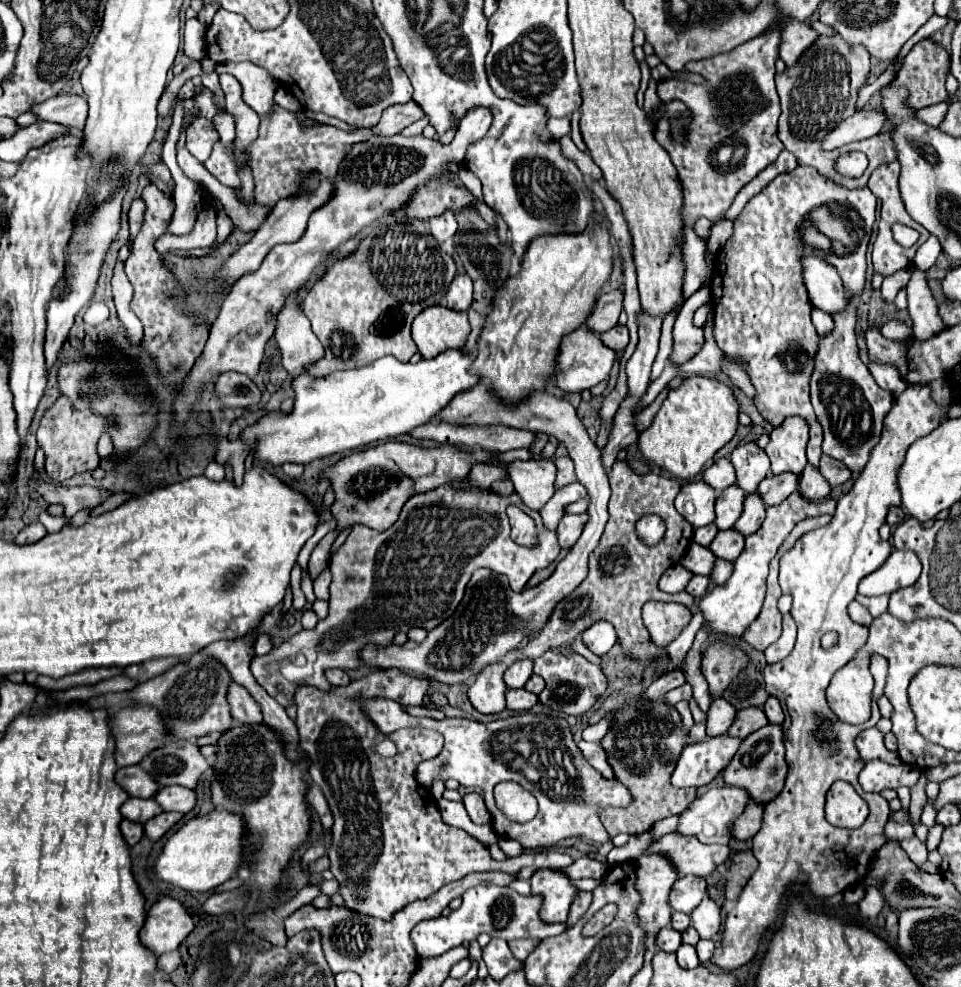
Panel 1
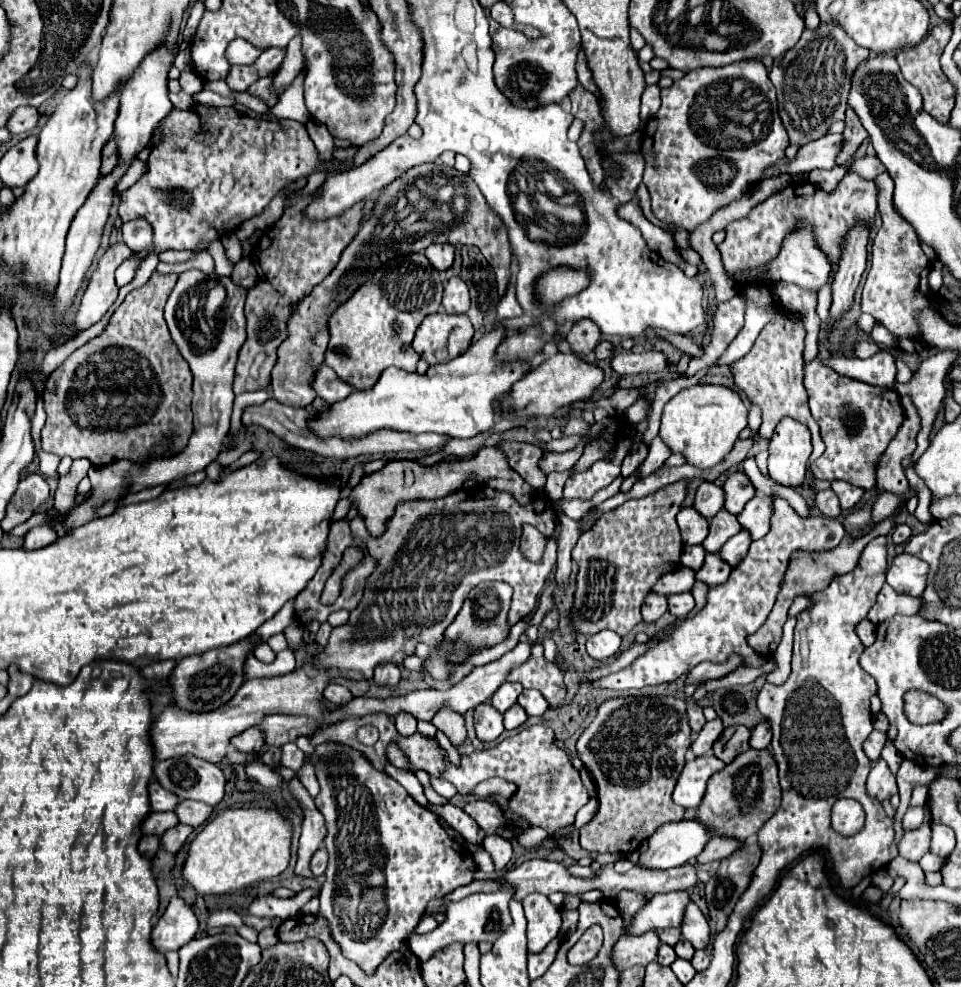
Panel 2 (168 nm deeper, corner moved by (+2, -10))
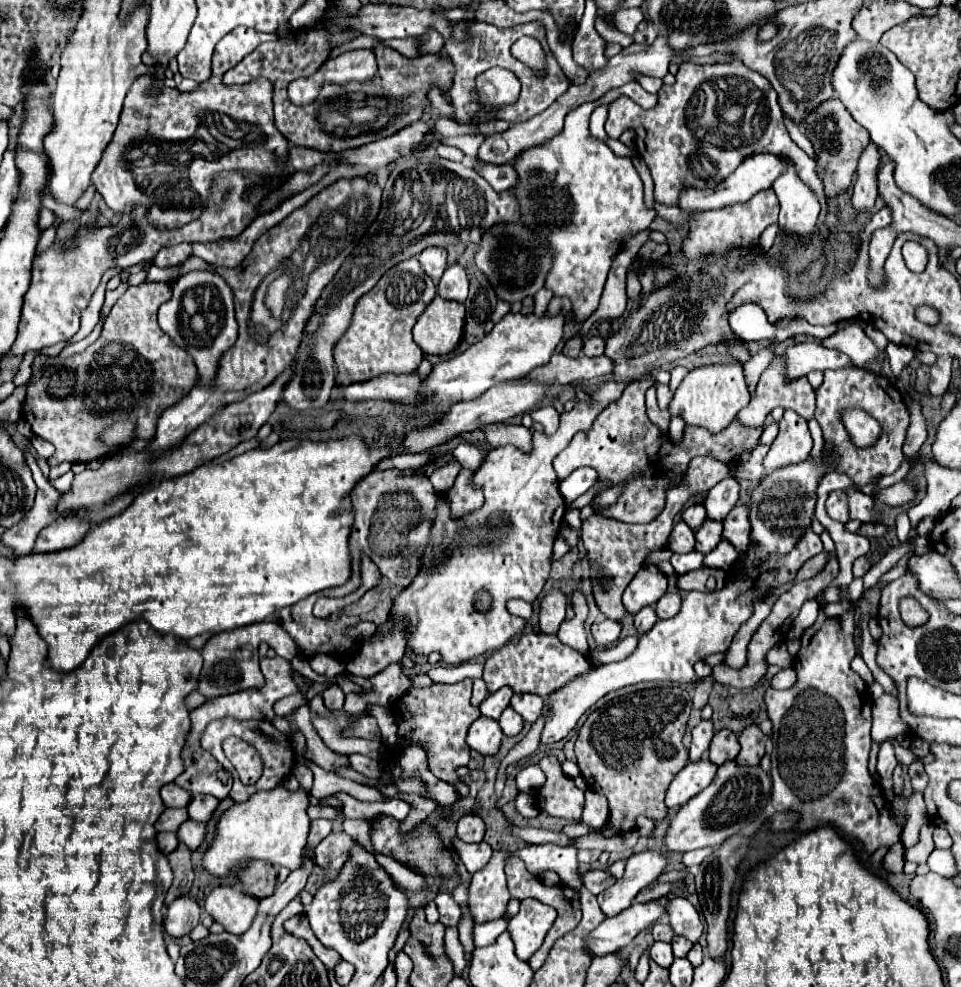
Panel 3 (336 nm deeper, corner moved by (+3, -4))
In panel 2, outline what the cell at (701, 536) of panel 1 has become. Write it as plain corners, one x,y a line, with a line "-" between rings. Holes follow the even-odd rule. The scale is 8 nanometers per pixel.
696,544
696,546
688,546
682,550
682,558
680,558
680,564
682,566
688,566
692,570
698,570
704,562
704,556
706,556
706,550
702,548
702,544

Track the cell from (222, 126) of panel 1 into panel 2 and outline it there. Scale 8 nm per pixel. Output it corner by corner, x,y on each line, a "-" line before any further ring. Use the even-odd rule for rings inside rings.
301,72
294,79
291,86
280,96
278,103
270,108
269,113
278,118
295,120
306,124
310,118
310,114
304,102
303,82
304,73

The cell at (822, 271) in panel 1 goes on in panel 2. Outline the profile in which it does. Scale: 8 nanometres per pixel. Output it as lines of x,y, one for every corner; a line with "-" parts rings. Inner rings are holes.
802,224
798,226
792,234
786,236
784,244
782,244
782,250
778,254
778,258
774,258
770,264
766,264
762,270
748,270
748,272
742,272
742,274
736,274
736,282
744,282
744,280
750,280
750,278
758,278
758,274
764,274
766,278
770,278
772,282
778,280
778,282
788,282
788,284
796,284
804,290
810,290
810,292
818,292
822,286
828,284
828,278
830,278
830,262
828,258
822,254
822,250
816,246
816,240
814,240
814,234
812,234
812,228
808,224

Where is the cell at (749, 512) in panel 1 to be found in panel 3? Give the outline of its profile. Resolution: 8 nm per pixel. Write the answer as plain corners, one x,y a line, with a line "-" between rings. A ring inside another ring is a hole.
721,540
719,546
717,546
713,552
705,554
703,566
705,566
705,568
717,568
717,570
729,572
737,558
739,558
739,552
737,552
727,540

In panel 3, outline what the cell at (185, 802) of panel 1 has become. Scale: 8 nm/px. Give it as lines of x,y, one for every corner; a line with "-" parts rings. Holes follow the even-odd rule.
207,794
193,796
191,804
187,806
189,818
197,820
197,822
207,822
213,816
217,804
219,804
219,800
215,800
215,796
207,796

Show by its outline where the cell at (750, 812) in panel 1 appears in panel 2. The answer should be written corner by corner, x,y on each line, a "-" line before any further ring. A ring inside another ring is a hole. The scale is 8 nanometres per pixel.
712,836
710,842
706,844
706,848
702,850
702,854
696,858
700,864
704,862
714,862
714,860
722,860
722,858
728,858
732,852
736,852
738,848
742,848
744,842
732,838
732,836

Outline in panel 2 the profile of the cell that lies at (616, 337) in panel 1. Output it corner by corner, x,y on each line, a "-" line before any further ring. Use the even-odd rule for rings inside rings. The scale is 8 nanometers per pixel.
602,340
598,346
596,346
596,358
598,360
606,360
606,358
612,358
614,356
614,344
608,342
608,340

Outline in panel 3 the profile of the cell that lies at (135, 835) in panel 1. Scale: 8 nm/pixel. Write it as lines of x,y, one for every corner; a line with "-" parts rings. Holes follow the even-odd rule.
159,832
157,834
157,844
159,844
161,852
167,856
167,854
171,854
179,846
179,838
173,832

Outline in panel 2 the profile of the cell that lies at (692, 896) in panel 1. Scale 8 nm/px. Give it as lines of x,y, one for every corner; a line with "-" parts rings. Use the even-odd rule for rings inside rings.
676,890
668,894
654,894
648,904
634,916
630,924
630,934
644,934
648,930
666,930
680,926
684,916
684,906
688,906
690,896
686,890

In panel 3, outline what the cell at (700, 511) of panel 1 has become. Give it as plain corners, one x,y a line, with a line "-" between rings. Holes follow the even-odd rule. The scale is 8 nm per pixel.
677,522
671,530
671,536
669,536
669,542
667,542
667,550
675,552
675,554
687,554
691,552
695,546
695,534
693,530
681,522

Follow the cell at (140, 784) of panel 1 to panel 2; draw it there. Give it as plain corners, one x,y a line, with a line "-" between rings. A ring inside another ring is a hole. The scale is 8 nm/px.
156,780
150,782
148,786
148,794
150,794
150,808
152,812
164,812
164,810
174,810
174,806
178,804
178,798
164,790

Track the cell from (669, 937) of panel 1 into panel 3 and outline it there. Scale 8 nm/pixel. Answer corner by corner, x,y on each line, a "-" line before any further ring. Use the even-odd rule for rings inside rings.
655,942
651,948
649,948
649,954
651,954
651,960
655,960
659,966
663,968
669,968
673,964
673,952
671,952
671,944
667,942

